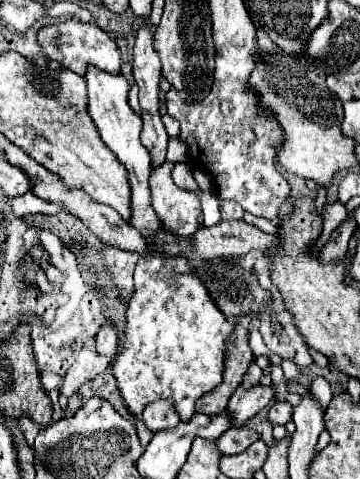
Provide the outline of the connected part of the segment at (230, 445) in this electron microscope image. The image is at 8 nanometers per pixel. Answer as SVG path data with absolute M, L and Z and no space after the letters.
M249 427L241 429L241 433L237 433L235 429L227 429L217 441L217 449L221 455L237 455L237 453L243 453L253 441L257 441L259 435L255 431L251 431Z

